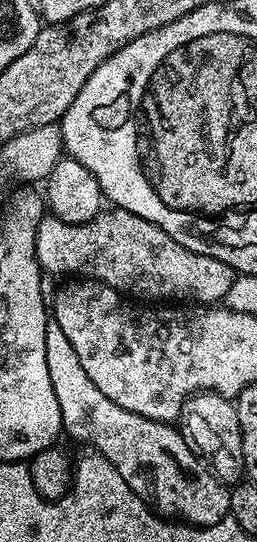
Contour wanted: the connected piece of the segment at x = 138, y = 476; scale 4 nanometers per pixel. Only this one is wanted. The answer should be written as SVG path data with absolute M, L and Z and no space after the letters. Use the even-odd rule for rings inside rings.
M53 320L43 327L43 364L49 368L66 437L88 442L94 453L105 456L121 472L121 480L154 513L188 526L212 526L228 517L230 489L204 466L202 458L185 444L178 429L113 404L89 380L81 360L77 360L77 352L73 352L73 344L69 344L65 332Z

